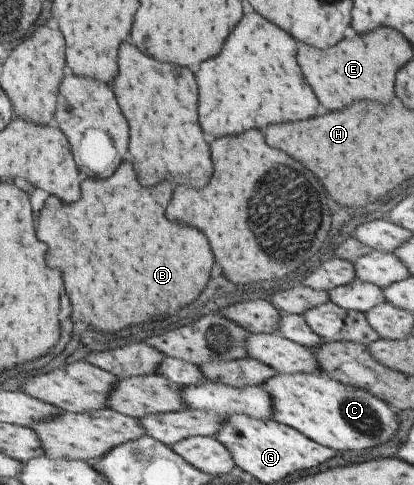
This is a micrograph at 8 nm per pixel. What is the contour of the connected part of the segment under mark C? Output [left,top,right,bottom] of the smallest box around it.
[260,373,398,451]

